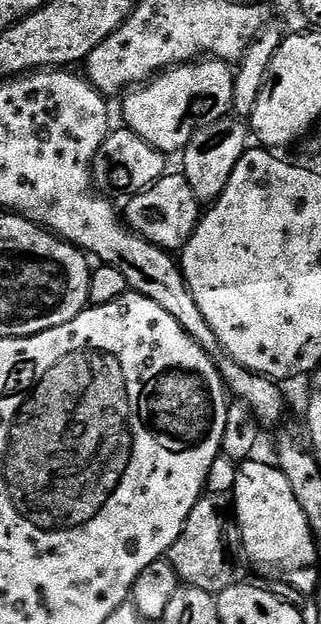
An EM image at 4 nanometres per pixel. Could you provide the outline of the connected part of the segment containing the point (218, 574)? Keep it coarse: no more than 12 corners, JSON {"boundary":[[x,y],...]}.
{"boundary":[[224,496],[195,503],[167,559],[186,586],[231,583]]}

